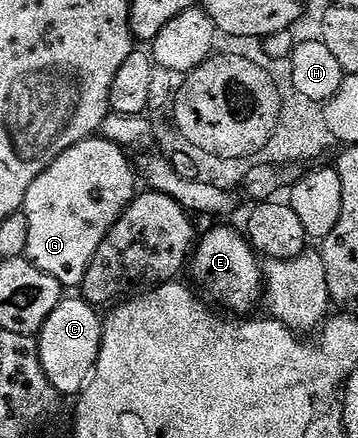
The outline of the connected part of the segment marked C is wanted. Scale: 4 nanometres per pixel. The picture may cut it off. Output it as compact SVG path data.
M81 297L63 298L56 309L52 309L48 321L44 321L42 330L36 336L38 352L44 365L44 373L58 390L59 396L77 396L90 382L102 348L103 326L103 316Z

